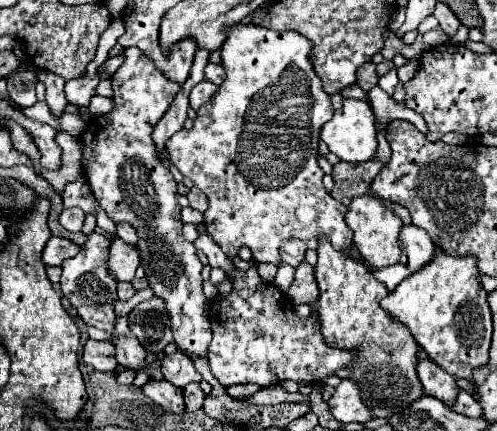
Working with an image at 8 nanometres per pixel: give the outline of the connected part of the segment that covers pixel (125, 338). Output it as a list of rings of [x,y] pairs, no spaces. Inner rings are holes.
[[[117,317],[115,329],[111,333],[111,343],[115,345],[115,359],[119,361],[119,365],[137,367],[149,373],[153,379],[163,379],[159,363],[147,363],[143,347],[139,345],[139,341],[135,341],[135,335],[127,325],[127,317]]]

